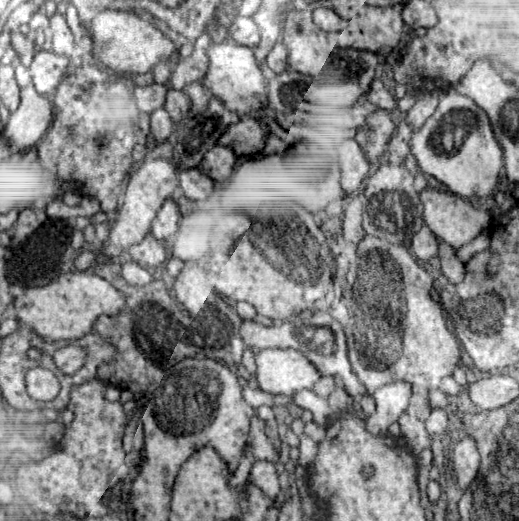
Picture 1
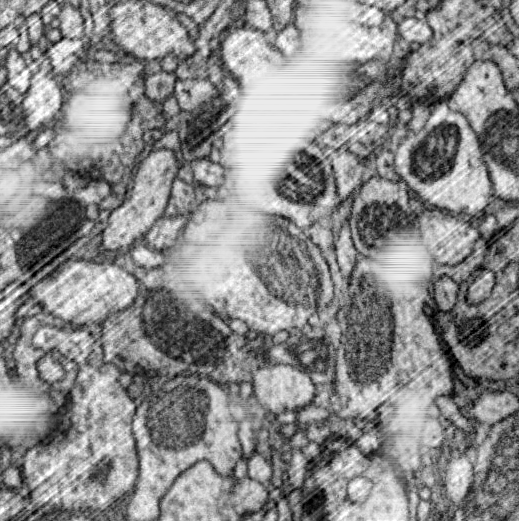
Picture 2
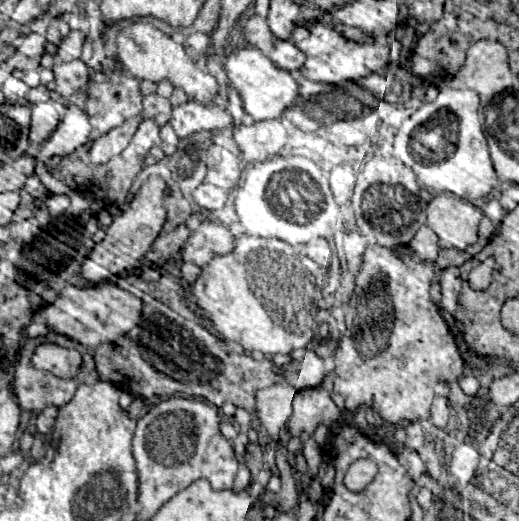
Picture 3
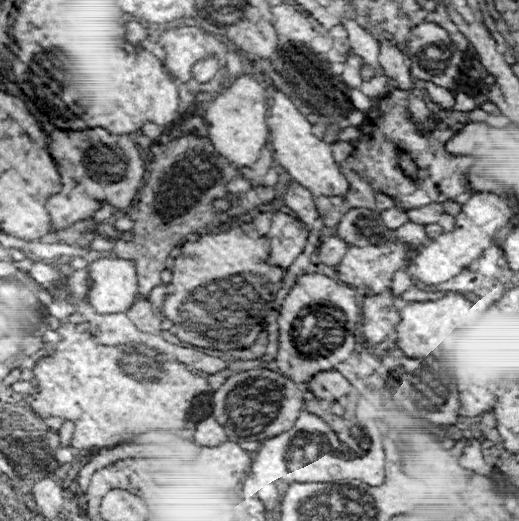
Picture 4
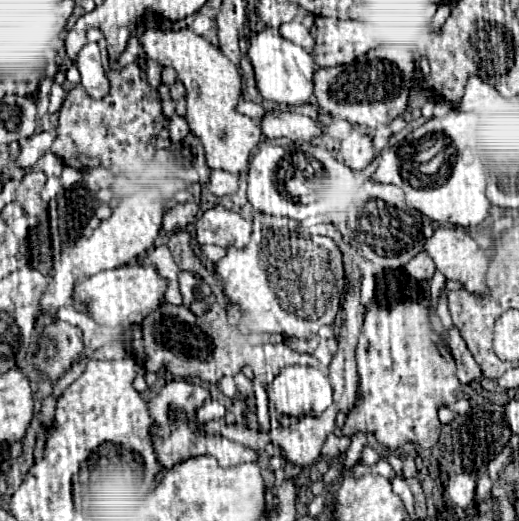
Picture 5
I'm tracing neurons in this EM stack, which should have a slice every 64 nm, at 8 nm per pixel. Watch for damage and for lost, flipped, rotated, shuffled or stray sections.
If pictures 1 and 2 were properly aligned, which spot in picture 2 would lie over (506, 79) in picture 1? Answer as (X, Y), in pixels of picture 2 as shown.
(498, 94)

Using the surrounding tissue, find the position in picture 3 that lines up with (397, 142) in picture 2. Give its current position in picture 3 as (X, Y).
(401, 122)

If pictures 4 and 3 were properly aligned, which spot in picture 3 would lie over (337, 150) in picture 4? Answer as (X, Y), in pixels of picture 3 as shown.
(115, 213)

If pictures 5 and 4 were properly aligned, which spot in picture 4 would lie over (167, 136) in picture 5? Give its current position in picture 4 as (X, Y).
(384, 208)

